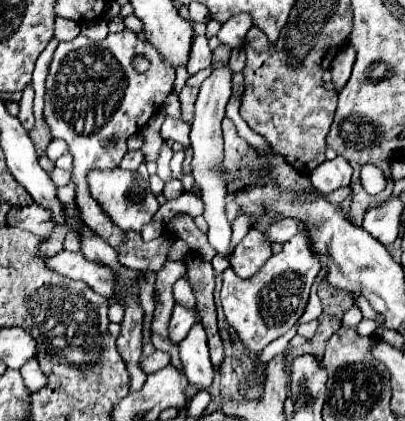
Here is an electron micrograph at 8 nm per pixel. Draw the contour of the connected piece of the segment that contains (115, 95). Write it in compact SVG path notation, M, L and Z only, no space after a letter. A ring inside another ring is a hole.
M129 29L121 33L109 33L103 41L91 41L85 35L79 35L69 43L59 43L51 61L43 117L53 137L65 139L73 155L71 181L75 185L75 201L83 223L97 231L115 249L125 243L125 233L113 225L101 205L89 195L87 173L91 169L119 167L123 155L127 153L127 137L141 131L151 115L159 111L161 103L173 89L173 81L173 67L169 67L149 43L141 41ZM137 53L145 55L151 63L143 73L133 69L133 57ZM107 137L117 137L117 143L109 149L103 147Z

